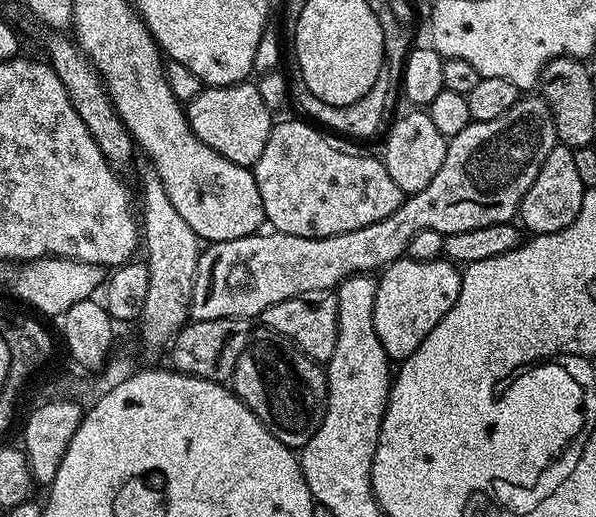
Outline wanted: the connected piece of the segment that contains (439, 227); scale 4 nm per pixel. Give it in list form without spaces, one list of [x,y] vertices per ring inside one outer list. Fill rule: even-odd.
[[[530,95],[534,96],[528,97],[527,100],[526,97],[518,99],[512,106],[512,110],[508,110],[508,114],[500,114],[500,118],[492,118],[492,122],[473,121],[468,126],[464,126],[464,130],[460,130],[460,134],[449,137],[446,153],[444,154],[444,166],[440,166],[439,172],[436,173],[436,178],[432,178],[432,182],[428,182],[428,186],[424,186],[424,190],[407,195],[397,210],[392,214],[388,214],[388,218],[380,218],[380,222],[372,222],[368,226],[360,226],[360,230],[348,230],[344,234],[336,234],[328,238],[304,238],[303,236],[293,236],[292,234],[284,234],[273,230],[262,230],[253,236],[211,243],[207,247],[210,249],[207,252],[205,249],[198,258],[194,285],[192,286],[190,316],[196,320],[215,320],[216,318],[228,318],[229,316],[235,318],[258,318],[261,317],[264,310],[268,310],[268,306],[276,306],[276,302],[284,302],[288,298],[296,298],[297,296],[309,296],[311,292],[329,292],[337,289],[338,285],[344,283],[350,276],[374,274],[386,268],[389,264],[393,264],[394,261],[403,259],[408,250],[408,242],[412,242],[412,238],[416,234],[420,234],[420,230],[436,230],[441,236],[448,237],[452,234],[460,234],[464,230],[476,230],[480,226],[511,223],[518,216],[518,208],[522,205],[524,194],[528,194],[528,186],[532,186],[532,182],[536,182],[536,174],[540,174],[540,166],[544,166],[544,158],[548,158],[550,151],[558,143],[558,131],[554,125],[554,115],[550,112],[549,104],[542,99],[541,95]]]

